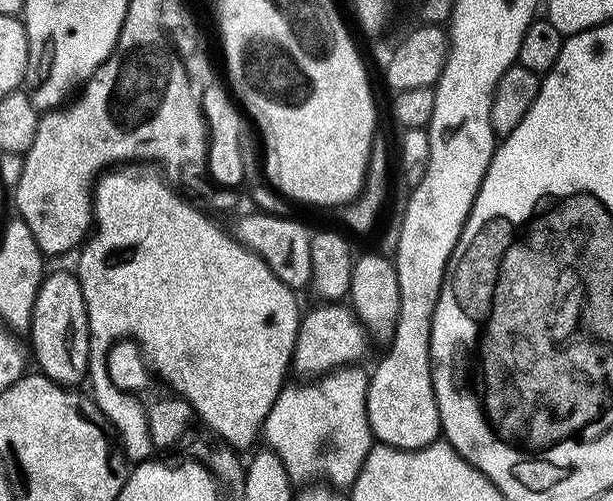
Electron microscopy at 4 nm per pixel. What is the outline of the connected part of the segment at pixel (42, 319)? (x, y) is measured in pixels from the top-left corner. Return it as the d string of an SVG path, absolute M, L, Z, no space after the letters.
M50 270L42 279L35 297L33 320L27 332L27 339L31 344L32 358L33 355L37 358L36 370L40 374L46 375L60 387L77 389L86 382L89 374L87 305L83 301L81 283L72 270Z

